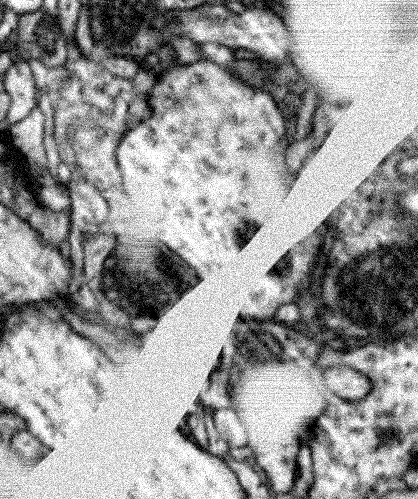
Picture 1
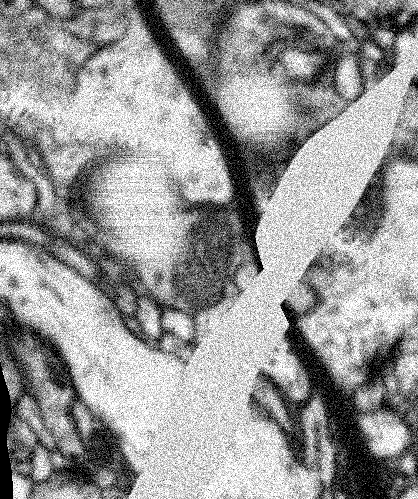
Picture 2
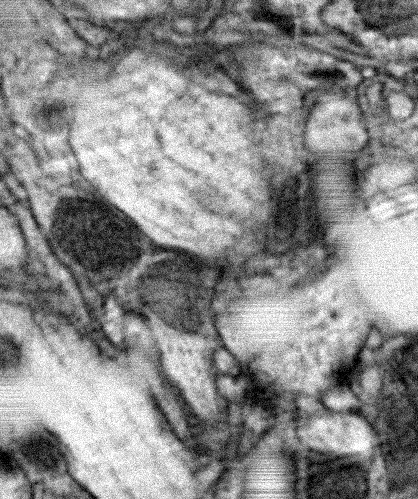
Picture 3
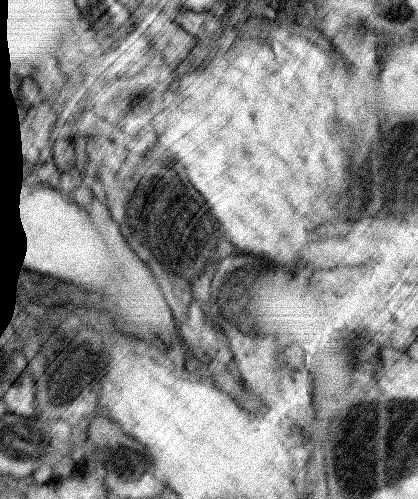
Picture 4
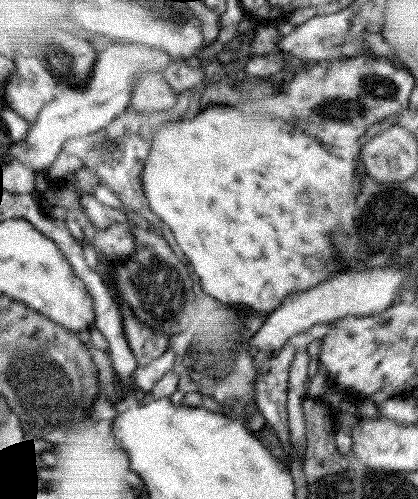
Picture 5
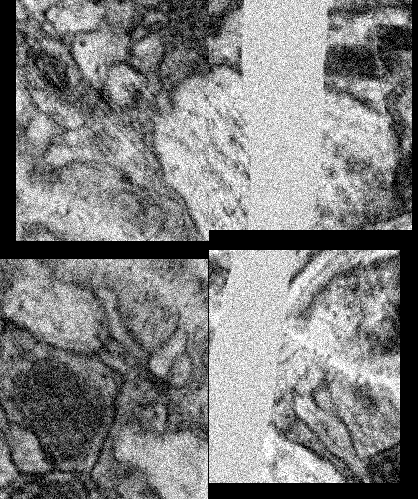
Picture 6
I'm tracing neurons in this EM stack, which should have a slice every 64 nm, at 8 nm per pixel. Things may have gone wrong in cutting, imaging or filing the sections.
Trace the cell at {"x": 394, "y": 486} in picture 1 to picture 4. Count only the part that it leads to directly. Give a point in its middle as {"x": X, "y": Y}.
{"x": 389, "y": 354}

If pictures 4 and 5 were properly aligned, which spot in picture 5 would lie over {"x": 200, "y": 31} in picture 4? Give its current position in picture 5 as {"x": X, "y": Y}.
{"x": 173, "y": 78}

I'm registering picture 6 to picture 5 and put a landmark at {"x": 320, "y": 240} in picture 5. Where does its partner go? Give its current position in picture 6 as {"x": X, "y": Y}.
{"x": 356, "y": 194}

